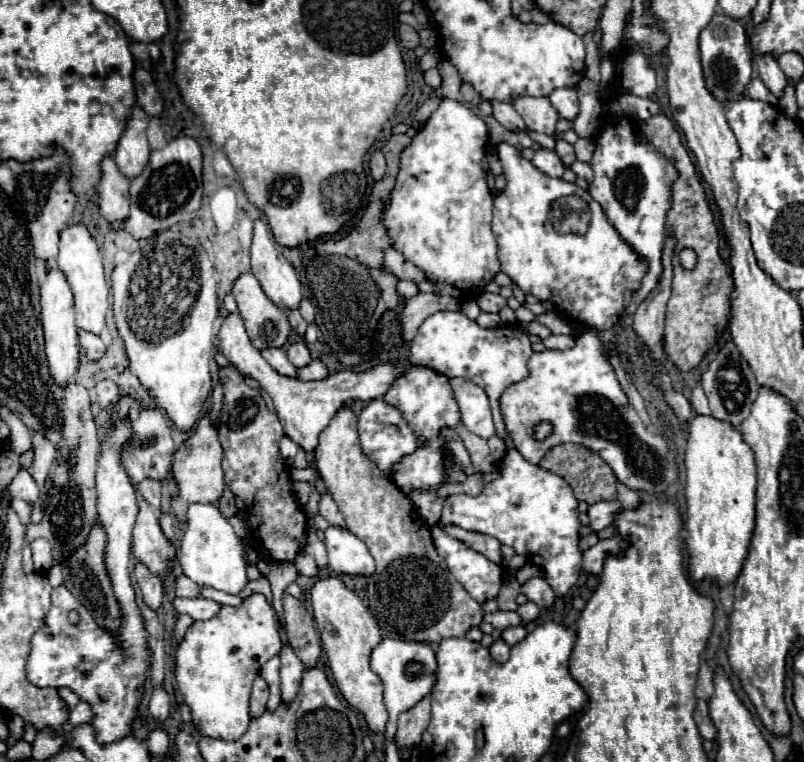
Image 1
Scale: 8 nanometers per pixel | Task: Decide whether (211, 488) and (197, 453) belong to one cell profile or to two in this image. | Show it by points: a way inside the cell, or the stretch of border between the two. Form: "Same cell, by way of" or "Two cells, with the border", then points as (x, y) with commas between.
Same cell, by way of (205, 471)

